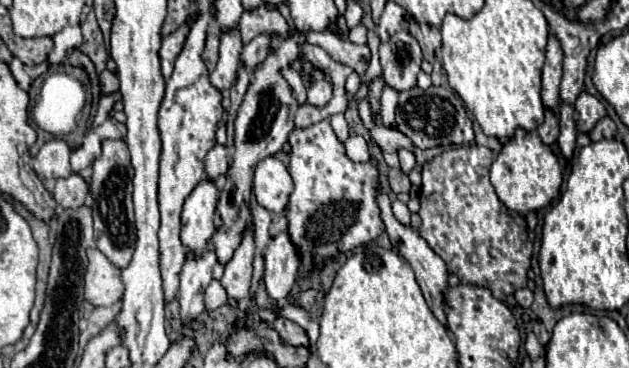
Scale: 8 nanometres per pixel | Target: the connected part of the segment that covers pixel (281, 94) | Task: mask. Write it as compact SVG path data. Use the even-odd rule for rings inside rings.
M298 35L286 41L276 41L272 47L272 53L268 53L266 59L254 69L254 77L238 107L238 115L234 121L232 161L230 161L226 175L222 177L224 185L222 185L222 193L218 201L218 215L222 217L224 225L212 237L212 243L216 245L218 263L222 265L226 265L232 259L234 251L242 243L242 235L252 227L250 197L252 197L252 175L254 175L256 163L278 153L282 145L288 141L290 131L294 129L294 115L298 109L298 101L280 71L292 67L292 63L300 57L302 43L304 39L300 39Z

